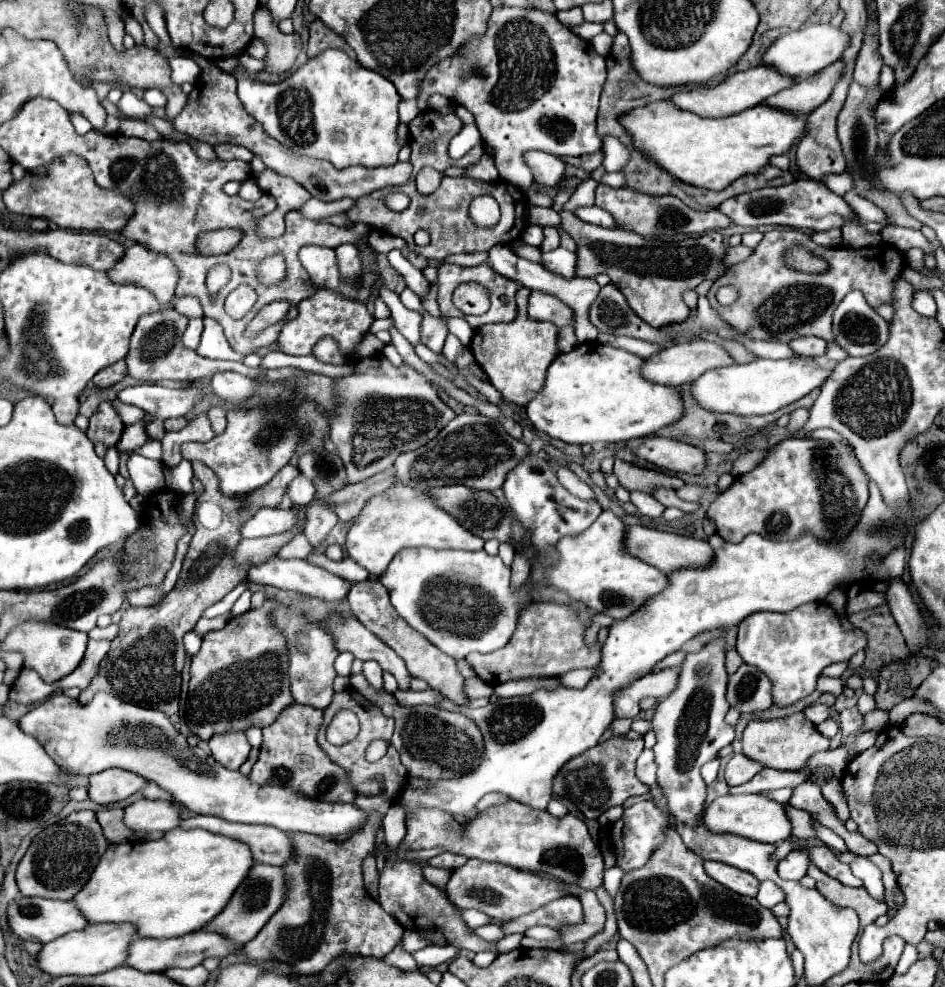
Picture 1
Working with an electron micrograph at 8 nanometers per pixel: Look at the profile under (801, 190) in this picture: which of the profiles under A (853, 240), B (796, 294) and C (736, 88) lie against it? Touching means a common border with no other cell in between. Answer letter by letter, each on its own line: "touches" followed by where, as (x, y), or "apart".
A: touches (850, 222)
B: touches (791, 227)
C: apart

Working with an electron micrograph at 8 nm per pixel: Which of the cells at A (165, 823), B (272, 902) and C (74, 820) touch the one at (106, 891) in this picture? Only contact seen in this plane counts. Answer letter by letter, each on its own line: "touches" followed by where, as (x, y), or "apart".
A: touches (171, 829)
B: touches (231, 897)
C: touches (92, 873)

